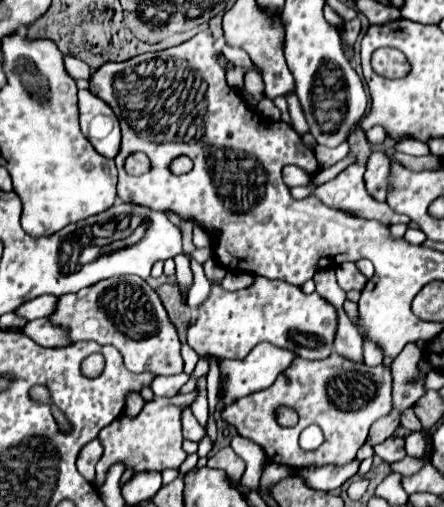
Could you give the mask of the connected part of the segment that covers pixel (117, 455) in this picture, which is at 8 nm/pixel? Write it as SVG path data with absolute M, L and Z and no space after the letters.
M195 392L191 394L177 394L171 398L153 398L151 402L145 402L143 410L135 416L119 416L109 426L105 426L99 432L99 440L103 446L103 456L97 462L97 474L95 474L95 488L101 488L105 484L107 470L113 464L123 464L125 468L133 468L133 472L161 472L163 468L179 468L185 460L185 450L182 448L184 440L181 425L181 410L189 406L195 400Z

